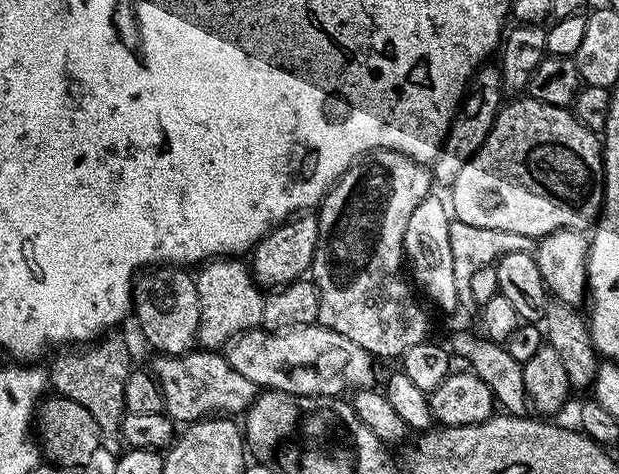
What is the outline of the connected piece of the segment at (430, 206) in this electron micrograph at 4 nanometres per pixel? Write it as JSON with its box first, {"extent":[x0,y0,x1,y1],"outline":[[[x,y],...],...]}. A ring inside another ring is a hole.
{"extent":[405,193,459,311],"outline":[[[431,193],[423,201],[419,201],[419,205],[415,205],[415,213],[411,213],[411,221],[407,221],[405,234],[405,259],[412,282],[425,290],[426,300],[429,298],[431,302],[438,303],[445,311],[455,310],[459,302],[455,289],[455,268],[451,265],[450,222],[451,215],[446,200],[444,203],[437,193]]]}

